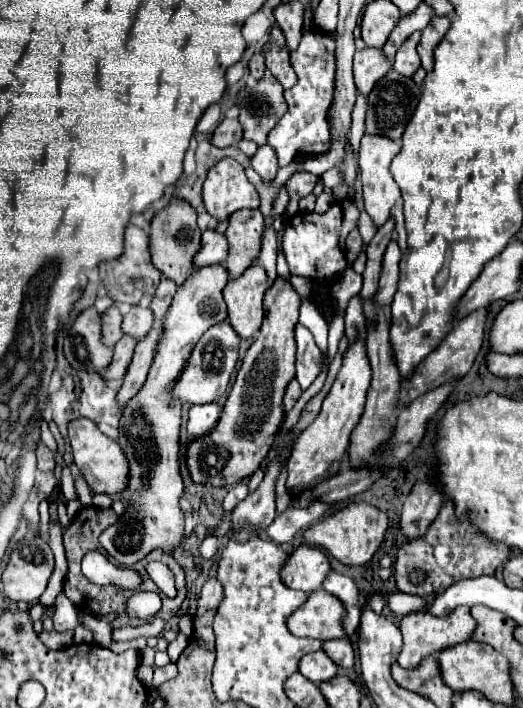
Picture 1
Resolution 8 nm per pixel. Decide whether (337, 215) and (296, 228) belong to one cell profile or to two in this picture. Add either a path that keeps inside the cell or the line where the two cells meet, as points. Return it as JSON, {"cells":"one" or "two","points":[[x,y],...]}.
{"cells":"one","points":[[322,220],[316,231],[300,231]]}

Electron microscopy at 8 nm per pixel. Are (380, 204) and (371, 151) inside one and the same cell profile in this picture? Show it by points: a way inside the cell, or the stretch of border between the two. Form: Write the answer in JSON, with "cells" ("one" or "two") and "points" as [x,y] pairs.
{"cells":"one","points":[[373,177]]}

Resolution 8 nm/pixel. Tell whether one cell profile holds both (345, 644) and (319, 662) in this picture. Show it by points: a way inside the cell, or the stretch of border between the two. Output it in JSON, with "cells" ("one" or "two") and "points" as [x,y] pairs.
{"cells":"two","points":[[322,648],[324,649],[324,652],[326,652],[326,654],[328,654],[328,656],[340,667],[341,670]]}

